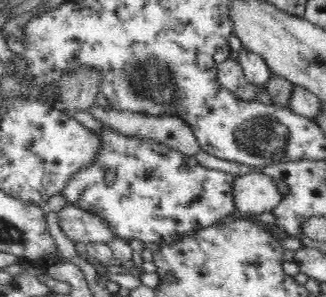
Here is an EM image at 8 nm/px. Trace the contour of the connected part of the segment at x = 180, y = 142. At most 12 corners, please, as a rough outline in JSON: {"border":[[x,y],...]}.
{"border":[[108,111],[94,119],[128,137],[156,141],[187,156],[201,152],[178,116]]}

